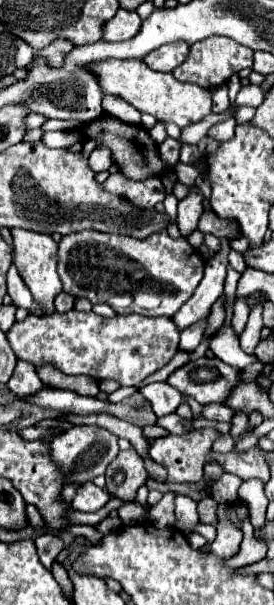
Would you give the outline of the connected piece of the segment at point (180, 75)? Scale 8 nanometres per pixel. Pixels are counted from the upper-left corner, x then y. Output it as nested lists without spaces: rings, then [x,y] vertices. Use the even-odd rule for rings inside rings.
[[[208,37],[200,43],[194,43],[188,59],[174,71],[178,81],[196,83],[204,89],[220,87],[230,79],[230,75],[238,73],[244,67],[252,68],[254,52],[243,45],[234,43],[228,37]],[[232,47],[240,47],[246,51],[242,61],[234,65]]]

